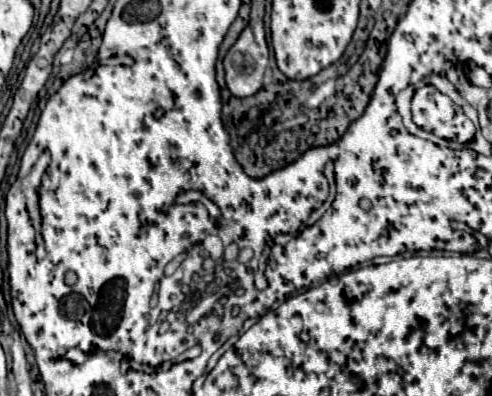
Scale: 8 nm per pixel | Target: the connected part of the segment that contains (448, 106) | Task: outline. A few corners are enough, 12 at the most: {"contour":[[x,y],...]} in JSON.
{"contour":[[434,86],[414,92],[412,118],[458,144],[476,132],[464,110]]}

